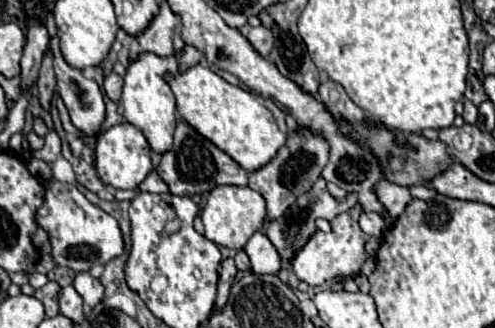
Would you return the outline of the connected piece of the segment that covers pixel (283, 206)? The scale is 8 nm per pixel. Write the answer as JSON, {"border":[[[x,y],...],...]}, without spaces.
{"border":[[[300,126],[296,132],[294,130],[288,132],[284,146],[268,164],[248,174],[248,186],[260,192],[262,198],[266,200],[266,222],[280,218],[296,202],[296,196],[306,194],[306,190],[314,186],[314,182],[320,178],[328,162],[328,156],[330,144],[326,142],[324,134],[312,134],[310,130],[306,130],[306,126]]]}

